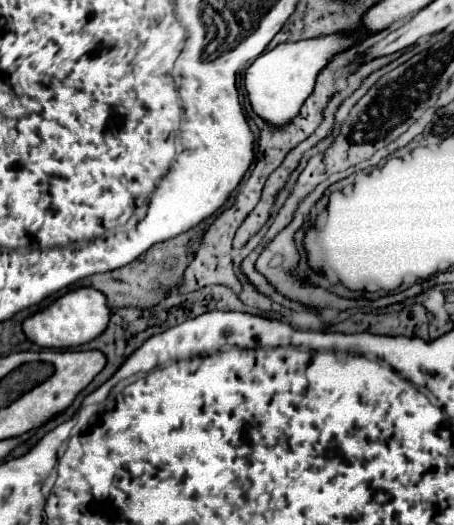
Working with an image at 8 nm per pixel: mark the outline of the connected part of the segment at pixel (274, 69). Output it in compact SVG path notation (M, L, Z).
M335 34L335 36L313 38L313 40L279 44L277 48L257 56L257 60L247 68L245 74L245 88L249 92L253 110L259 116L265 116L265 120L269 120L269 124L273 126L281 126L285 124L285 120L291 120L299 112L305 98L313 92L315 78L325 68L329 58L351 44L353 38Z

